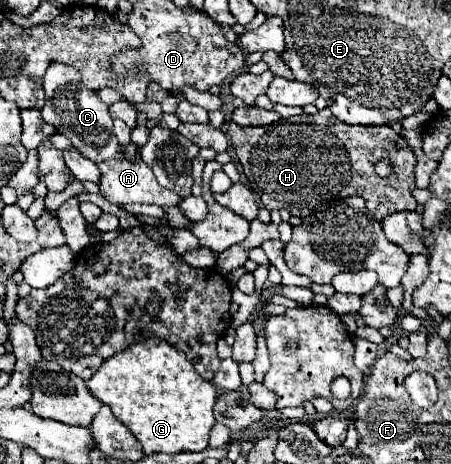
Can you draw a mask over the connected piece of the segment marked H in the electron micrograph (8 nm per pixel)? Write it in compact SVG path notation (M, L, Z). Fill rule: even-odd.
M324 108L324 110L318 110L314 116L300 114L292 118L282 118L272 126L254 128L254 126L238 126L230 122L226 134L228 134L230 146L234 148L242 164L242 172L246 174L250 188L262 198L268 210L286 208L290 214L304 218L320 202L326 202L332 198L348 198L348 196L362 196L366 200L368 210L378 220L382 220L392 212L416 210L416 200L412 196L416 156L408 148L406 138L402 134L396 134L388 126L350 126L340 122L328 108ZM380 160L388 160L392 164L394 172L388 178L380 178L374 172L374 164Z

